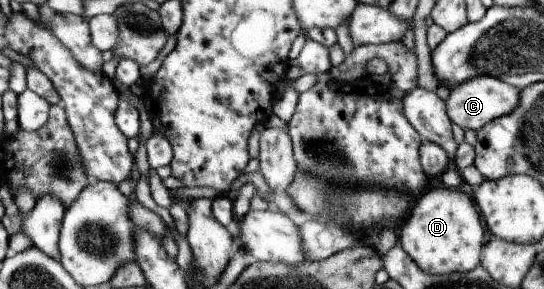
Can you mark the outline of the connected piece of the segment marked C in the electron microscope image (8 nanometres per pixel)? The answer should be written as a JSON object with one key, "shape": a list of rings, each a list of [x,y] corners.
{"shape":[[[481,75],[456,85],[449,92],[445,101],[452,123],[463,131],[471,129],[480,131],[486,124],[512,113],[521,101],[521,90],[497,77]]]}

